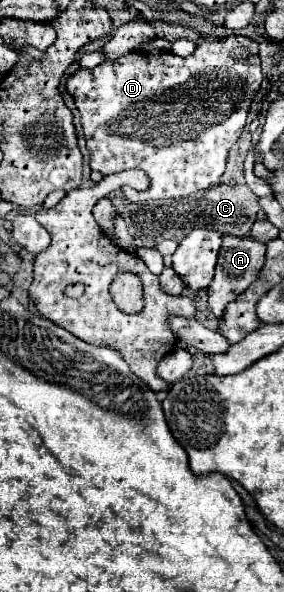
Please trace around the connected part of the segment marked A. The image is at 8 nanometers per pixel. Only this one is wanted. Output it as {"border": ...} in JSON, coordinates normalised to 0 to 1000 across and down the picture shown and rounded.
{"border":[[[803,397],[789,404],[789,414],[768,431],[761,465],[739,478],[739,485],[725,488],[732,492],[732,515],[739,515],[746,529],[761,532],[761,539],[782,539],[796,515],[810,508],[824,508],[845,495],[859,495],[908,471],[930,441],[937,441],[937,414],[930,410],[908,410],[908,407],[887,407],[866,400],[845,404],[845,400],[817,400],[817,397]]]}

